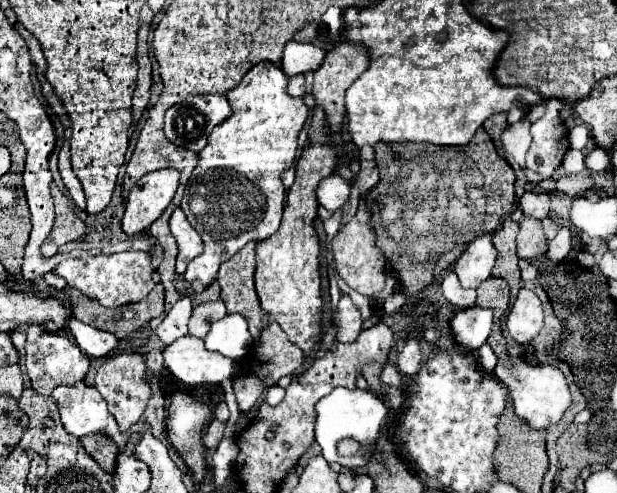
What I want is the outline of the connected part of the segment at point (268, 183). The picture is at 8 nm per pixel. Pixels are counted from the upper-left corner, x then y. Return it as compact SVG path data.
M260 62L254 68L250 68L250 72L242 78L236 90L230 90L226 94L232 106L232 116L210 132L208 144L198 154L198 164L192 176L188 178L182 206L180 206L188 222L196 228L196 232L204 240L204 252L196 256L184 272L184 278L190 284L200 282L202 286L210 286L216 280L216 274L222 262L230 260L242 246L246 246L252 240L254 242L266 240L280 226L286 196L280 176L292 164L292 158L298 148L300 128L304 126L308 118L306 104L298 98L292 98L286 92L286 86L288 86L288 76L280 72L280 66L272 62Z

